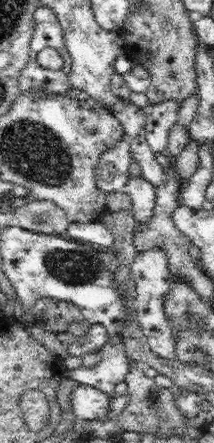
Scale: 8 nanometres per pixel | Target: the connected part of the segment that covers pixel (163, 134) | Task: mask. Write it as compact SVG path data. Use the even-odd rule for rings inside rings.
M166 100L162 103L149 103L143 108L146 116L144 137L156 158L162 157L168 150L169 131L177 122L180 106L176 100Z

